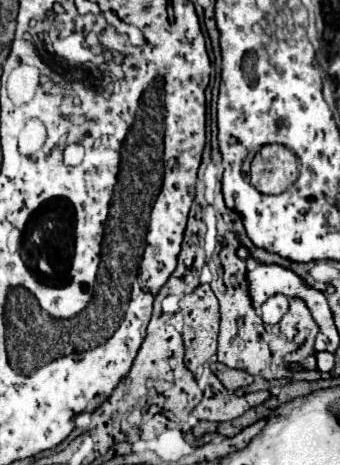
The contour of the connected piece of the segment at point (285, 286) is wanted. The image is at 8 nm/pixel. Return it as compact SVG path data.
M256 264L248 272L248 280L254 308L260 308L272 294L284 294L288 298L300 296L304 300L304 292L300 292L300 288L308 288L300 276L276 264Z

